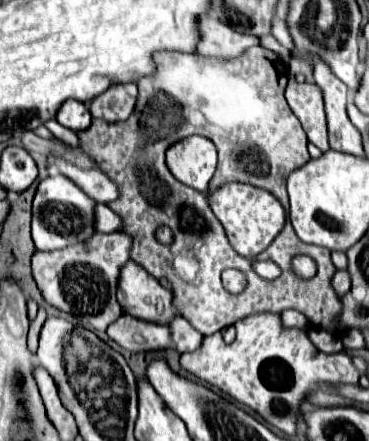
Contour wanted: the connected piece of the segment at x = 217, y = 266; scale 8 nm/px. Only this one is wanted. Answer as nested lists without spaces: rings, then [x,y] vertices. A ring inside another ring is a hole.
[[[252,47],[234,61],[176,51],[156,53],[154,59],[158,69],[154,75],[138,81],[138,101],[130,119],[122,123],[94,119],[90,129],[78,135],[82,149],[90,157],[96,157],[98,167],[116,181],[122,193],[118,201],[110,203],[110,209],[122,217],[124,231],[134,239],[132,261],[140,263],[150,275],[168,279],[176,309],[202,335],[218,333],[248,315],[282,313],[286,309],[300,311],[314,327],[330,329],[332,333],[342,335],[346,331],[346,327],[338,321],[342,313],[342,299],[332,287],[336,267],[332,265],[328,249],[302,243],[287,219],[272,245],[258,257],[262,261],[274,261],[282,269],[282,275],[274,281],[258,277],[252,271],[252,263],[242,259],[230,247],[224,227],[208,205],[208,195],[186,187],[172,177],[164,159],[164,153],[172,143],[190,135],[208,137],[218,149],[218,167],[210,181],[210,191],[234,181],[256,185],[274,193],[285,211],[289,212],[286,179],[294,169],[302,167],[310,155],[306,149],[306,133],[284,99],[288,83],[286,75],[278,73],[276,63],[268,59],[268,51],[264,47]],[[160,225],[172,229],[174,241],[170,245],[162,245],[154,237]],[[188,247],[200,263],[200,271],[194,281],[172,277],[174,255]],[[298,253],[310,255],[316,261],[318,273],[314,279],[306,281],[290,271],[290,261]],[[224,267],[234,267],[246,273],[248,285],[244,293],[232,295],[224,289],[220,279],[220,271],[224,271]]]

